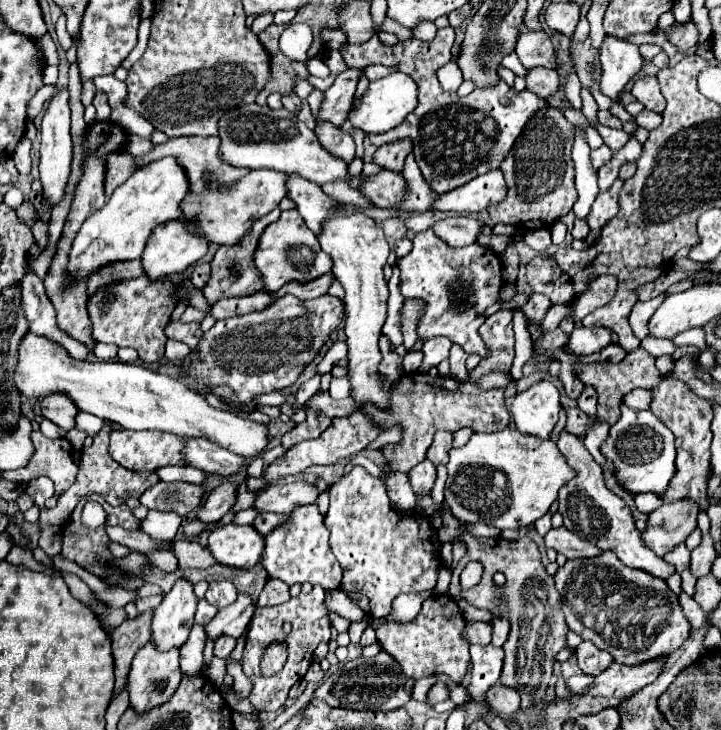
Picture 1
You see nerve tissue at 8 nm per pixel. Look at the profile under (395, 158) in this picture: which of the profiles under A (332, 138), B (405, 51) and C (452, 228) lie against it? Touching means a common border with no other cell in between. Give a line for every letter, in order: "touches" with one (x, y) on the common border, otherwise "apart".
A: apart
B: touches (399, 139)
C: apart

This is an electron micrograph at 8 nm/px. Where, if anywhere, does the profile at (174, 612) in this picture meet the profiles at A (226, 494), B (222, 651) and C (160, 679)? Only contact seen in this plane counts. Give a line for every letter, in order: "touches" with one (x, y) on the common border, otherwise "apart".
A: apart
B: apart
C: touches (161, 649)

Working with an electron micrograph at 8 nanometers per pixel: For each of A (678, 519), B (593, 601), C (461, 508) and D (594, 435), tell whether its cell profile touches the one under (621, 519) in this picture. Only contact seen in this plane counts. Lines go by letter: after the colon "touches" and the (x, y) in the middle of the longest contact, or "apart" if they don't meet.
A: touches (650, 547)
B: touches (633, 567)
C: touches (568, 467)
D: touches (589, 453)

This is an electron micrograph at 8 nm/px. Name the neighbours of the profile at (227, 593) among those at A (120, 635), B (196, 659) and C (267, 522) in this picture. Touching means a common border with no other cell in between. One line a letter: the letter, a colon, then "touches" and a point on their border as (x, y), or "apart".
A: apart
B: apart
C: apart

